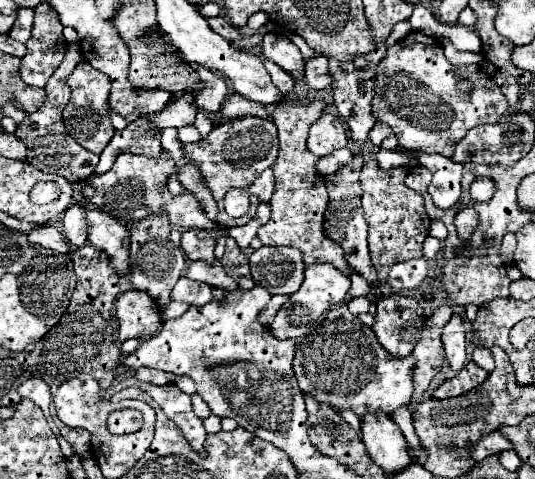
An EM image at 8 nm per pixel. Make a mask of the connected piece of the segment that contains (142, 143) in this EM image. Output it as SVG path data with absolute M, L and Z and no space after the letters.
M146 116L128 124L124 130L116 130L114 138L100 154L100 162L94 168L94 174L108 172L112 168L112 164L116 162L116 156L122 152L160 158L164 152L164 148L160 144L160 134L162 134L162 128L150 124L150 120Z

